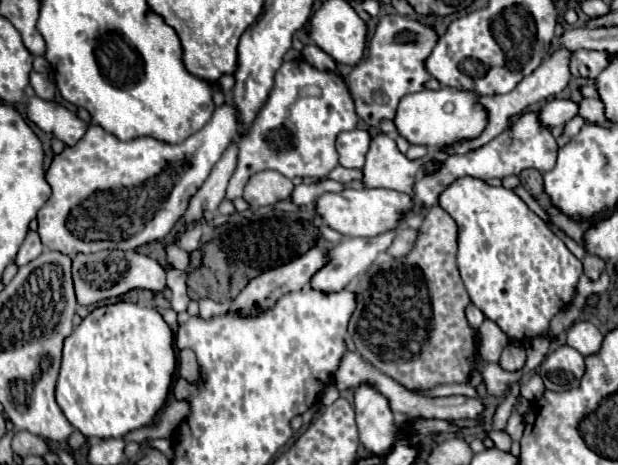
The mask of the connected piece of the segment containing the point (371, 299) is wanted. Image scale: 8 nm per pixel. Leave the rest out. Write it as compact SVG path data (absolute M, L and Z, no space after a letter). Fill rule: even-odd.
M433 205L433 207L429 209L429 213L425 215L425 219L423 219L423 223L421 223L419 229L421 229L421 237L417 239L417 245L413 247L413 251L411 251L407 257L403 257L403 259L391 259L391 257L377 259L377 261L353 283L351 289L357 293L357 303L359 303L359 305L357 305L357 309L355 309L355 313L353 313L351 321L349 321L349 335L351 335L351 339L355 341L357 353L359 353L367 363L371 363L377 371L385 373L387 377L395 379L397 383L401 383L401 385L407 387L407 389L431 389L431 387L441 385L441 383L465 383L469 371L475 367L477 335L475 335L475 329L467 323L465 313L463 313L463 309L465 309L471 301L469 301L469 295L467 295L467 291L465 291L465 285L463 285L463 281L461 281L461 277L459 277L459 269L457 269L457 261L455 261L455 253L457 253L457 225L455 225L453 217L451 217L445 209L441 209L439 205Z

